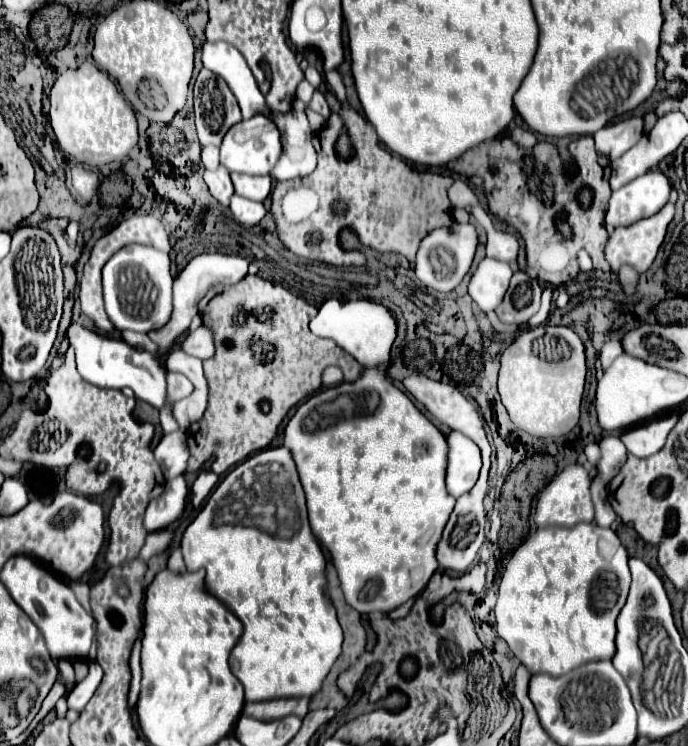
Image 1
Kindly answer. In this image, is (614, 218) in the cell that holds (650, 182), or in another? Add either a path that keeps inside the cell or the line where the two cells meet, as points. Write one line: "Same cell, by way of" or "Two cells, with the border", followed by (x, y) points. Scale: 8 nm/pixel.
Same cell, by way of (623, 218)

